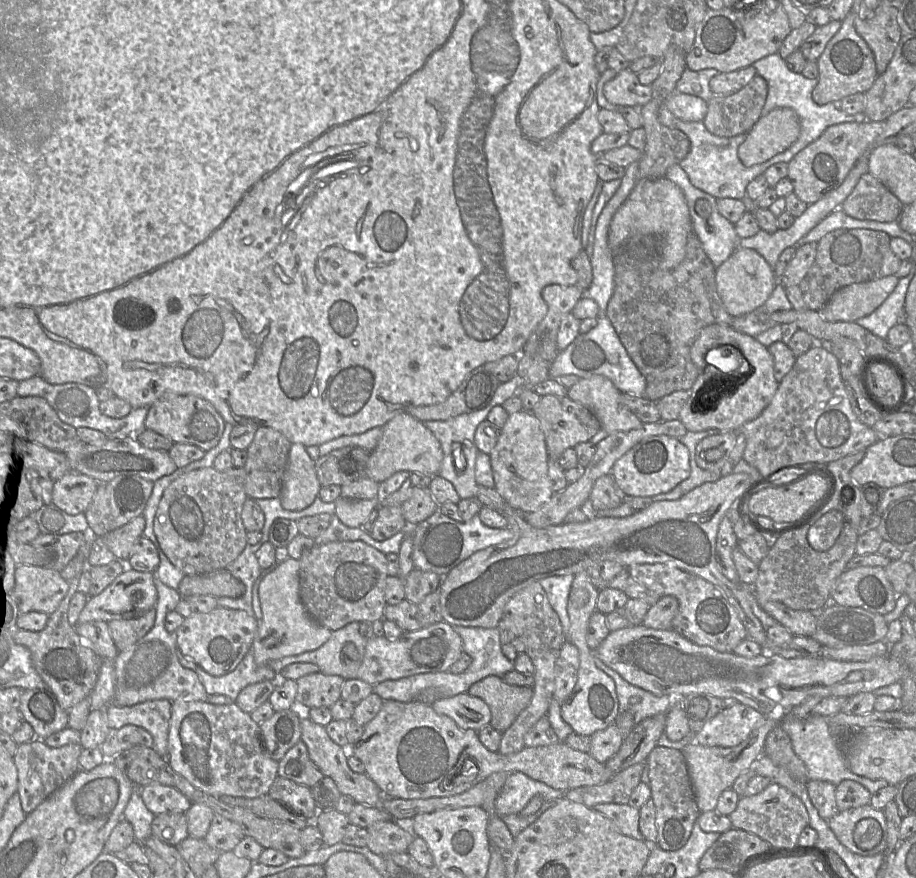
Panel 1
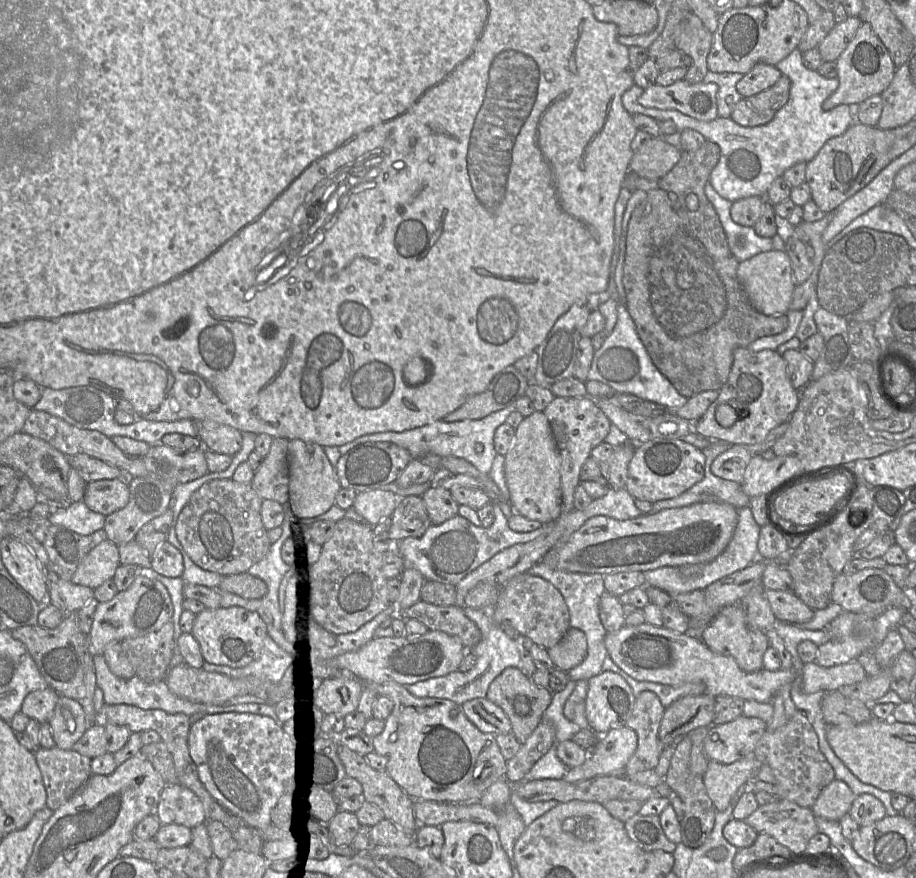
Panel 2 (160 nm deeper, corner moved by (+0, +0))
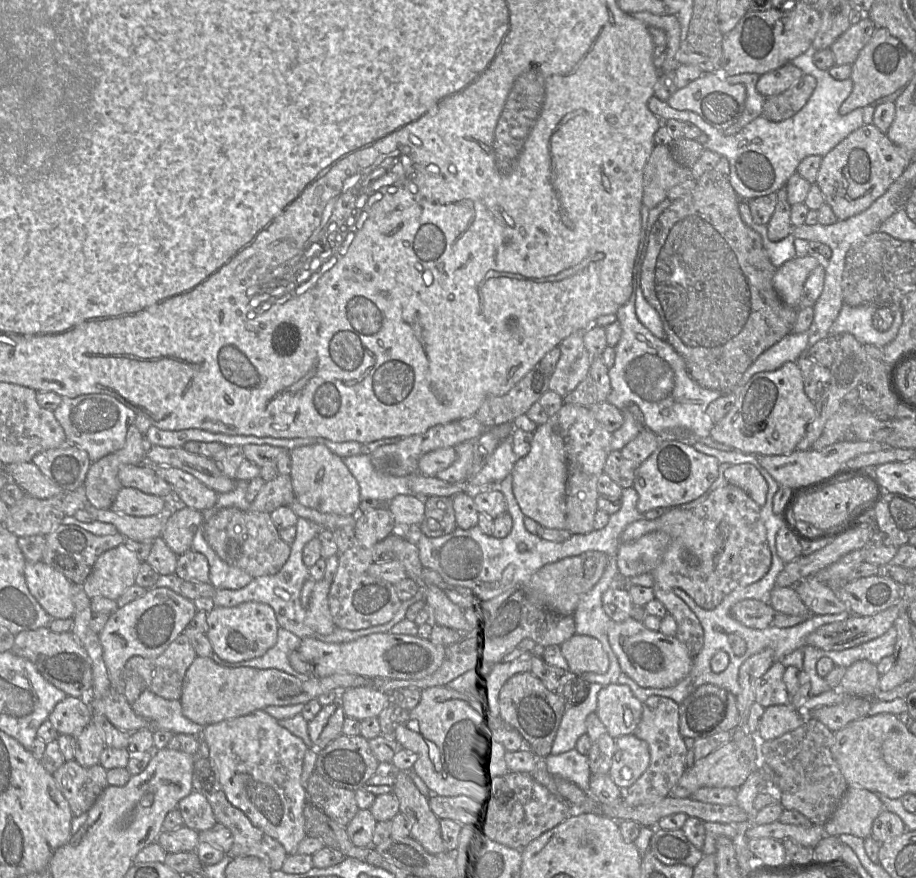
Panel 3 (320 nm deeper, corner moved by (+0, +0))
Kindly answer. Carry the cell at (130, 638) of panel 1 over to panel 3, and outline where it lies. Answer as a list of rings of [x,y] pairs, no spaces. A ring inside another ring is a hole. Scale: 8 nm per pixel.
[[[181,634],[160,656],[133,656],[125,667],[137,673],[152,693],[166,700],[180,700],[185,674],[196,657],[189,639]]]

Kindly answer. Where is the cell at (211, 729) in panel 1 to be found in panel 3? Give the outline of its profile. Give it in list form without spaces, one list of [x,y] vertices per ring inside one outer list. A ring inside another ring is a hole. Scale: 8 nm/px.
[[[263,710],[207,725],[201,738],[228,801],[240,809],[254,826],[277,840],[288,855],[296,854],[299,843],[307,837],[303,810],[308,800],[305,787],[301,784],[304,757],[308,750],[306,744]]]

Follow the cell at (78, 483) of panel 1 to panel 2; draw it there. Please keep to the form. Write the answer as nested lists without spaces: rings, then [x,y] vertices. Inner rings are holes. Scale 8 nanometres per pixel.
[[[125,479],[97,480],[87,484],[82,502],[94,512],[110,515],[124,508],[130,498]]]

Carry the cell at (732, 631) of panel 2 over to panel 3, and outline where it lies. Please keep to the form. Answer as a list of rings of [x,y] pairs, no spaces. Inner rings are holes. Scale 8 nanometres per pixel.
[[[775,661],[767,672],[755,681],[755,701],[763,707],[786,705],[791,696],[783,681],[784,665]]]

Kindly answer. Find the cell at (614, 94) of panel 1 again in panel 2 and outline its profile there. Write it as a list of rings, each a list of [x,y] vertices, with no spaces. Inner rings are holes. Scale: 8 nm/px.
[[[684,79],[673,84],[652,85],[643,89],[638,102],[649,108],[677,110],[700,121],[718,117],[718,86],[714,83],[689,83]]]

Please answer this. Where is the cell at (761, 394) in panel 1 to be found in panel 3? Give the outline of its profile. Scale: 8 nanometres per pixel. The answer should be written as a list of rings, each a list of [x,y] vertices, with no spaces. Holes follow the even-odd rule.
[[[787,362],[779,369],[755,374],[734,393],[737,400],[734,407],[720,421],[715,423],[710,437],[735,450],[753,455],[788,455],[799,448],[807,426],[817,416],[817,405],[805,393],[801,370],[797,362]]]

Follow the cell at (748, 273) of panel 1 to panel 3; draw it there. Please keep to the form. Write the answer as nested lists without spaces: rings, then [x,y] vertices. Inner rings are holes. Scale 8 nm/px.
[[[795,257],[778,267],[772,284],[779,298],[787,305],[799,308],[803,286],[811,272],[820,265],[818,258]]]

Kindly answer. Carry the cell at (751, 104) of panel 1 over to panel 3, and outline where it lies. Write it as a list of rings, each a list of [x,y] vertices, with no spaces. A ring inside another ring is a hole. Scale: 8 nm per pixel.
[[[803,75],[800,80],[781,94],[765,97],[761,116],[771,122],[793,117],[808,102],[817,81],[813,76]]]

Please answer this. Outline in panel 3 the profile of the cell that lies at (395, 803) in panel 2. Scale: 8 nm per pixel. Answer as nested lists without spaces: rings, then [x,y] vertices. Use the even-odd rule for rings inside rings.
[[[393,769],[395,783],[392,794],[399,801],[399,813],[408,821],[410,837],[430,854],[446,853],[440,833],[440,820],[431,811],[428,798],[422,795],[410,778],[411,771]]]

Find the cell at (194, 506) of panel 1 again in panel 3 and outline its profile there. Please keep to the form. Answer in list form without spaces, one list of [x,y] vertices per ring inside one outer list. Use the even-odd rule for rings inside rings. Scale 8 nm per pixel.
[[[234,507],[201,512],[205,515],[202,527],[204,537],[223,561],[244,570],[253,578],[281,571],[290,556],[291,545],[280,538],[279,530],[268,513],[242,511]]]

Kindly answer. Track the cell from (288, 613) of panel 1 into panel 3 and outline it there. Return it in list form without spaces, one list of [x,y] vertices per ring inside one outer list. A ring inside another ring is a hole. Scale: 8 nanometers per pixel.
[[[338,556],[330,559],[326,565],[324,578],[319,581],[308,579],[301,591],[301,604],[306,610],[305,622],[320,634],[333,632],[333,622],[328,602],[328,593],[338,564]]]

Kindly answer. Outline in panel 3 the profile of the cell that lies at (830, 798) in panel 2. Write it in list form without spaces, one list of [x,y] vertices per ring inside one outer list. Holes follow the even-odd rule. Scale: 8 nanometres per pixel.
[[[848,785],[832,816],[823,825],[829,836],[851,834],[860,838],[871,836],[874,820],[886,810],[880,798],[872,791]]]

